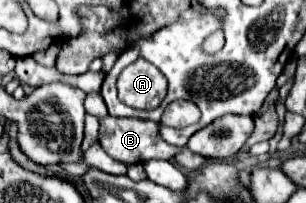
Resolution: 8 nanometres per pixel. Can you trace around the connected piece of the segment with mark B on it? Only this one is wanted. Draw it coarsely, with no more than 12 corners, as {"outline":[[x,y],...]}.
{"outline":[[100,118],[100,144],[124,164],[170,160],[160,124]]}

